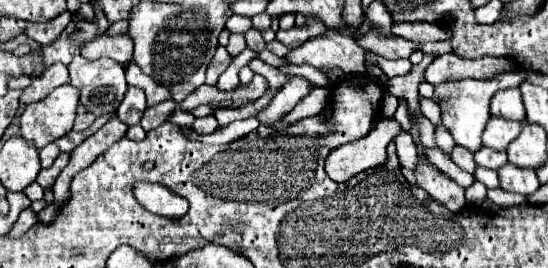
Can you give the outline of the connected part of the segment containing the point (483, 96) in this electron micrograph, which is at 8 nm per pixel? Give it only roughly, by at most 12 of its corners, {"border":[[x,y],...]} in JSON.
{"border":[[522,70],[498,80],[436,86],[444,128],[478,152],[498,90],[520,86]]}

